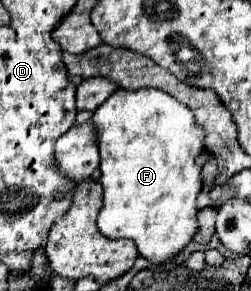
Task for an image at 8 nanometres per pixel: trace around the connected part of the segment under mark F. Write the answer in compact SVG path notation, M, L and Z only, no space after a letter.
M118 87L116 93L112 93L104 101L104 105L100 105L100 109L96 109L92 113L92 119L90 121L94 123L94 135L96 135L98 147L100 147L100 171L102 171L100 183L104 187L104 205L102 205L100 213L98 213L98 229L100 229L100 233L106 235L108 239L120 239L120 237L132 239L136 243L136 247L138 247L138 253L142 257L150 259L156 265L162 263L162 261L166 261L166 259L170 259L170 257L174 257L184 245L188 245L192 241L192 237L194 237L194 233L198 229L198 223L196 223L196 211L198 211L198 207L196 207L196 195L198 195L202 183L200 183L200 167L196 165L196 157L206 147L204 147L204 131L196 125L192 111L186 105L182 105L180 101L176 101L172 95L168 95L168 93L160 91L160 89L148 89L148 87L144 87L144 89L128 91L128 89L120 89Z

